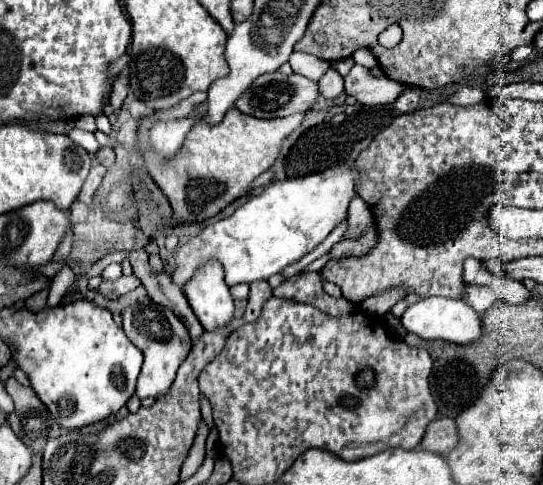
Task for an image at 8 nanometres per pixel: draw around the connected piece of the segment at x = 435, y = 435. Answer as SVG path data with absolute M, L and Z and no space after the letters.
M439 418L439 420L433 420L419 444L419 448L423 450L429 450L429 452L435 452L435 454L441 454L445 456L455 444L457 444L457 428L455 428L455 420L453 418Z

